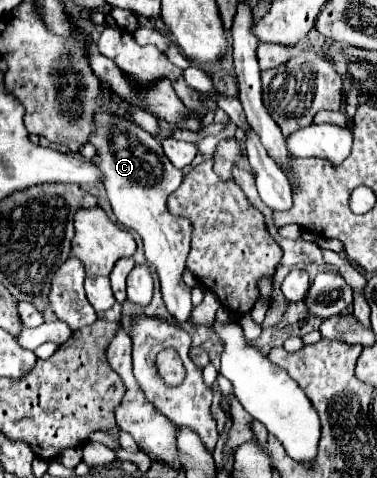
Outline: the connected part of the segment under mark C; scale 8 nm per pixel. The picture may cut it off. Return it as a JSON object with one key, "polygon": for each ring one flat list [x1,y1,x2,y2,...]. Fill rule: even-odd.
{"polygon":[[102,109,94,115,94,131,90,133,88,141,96,147,96,155,100,159,98,169,104,177,104,189,118,223,134,229,142,237,146,261,156,269,160,279,164,305,168,313,182,325,188,321,192,311,190,287,182,283,192,227,186,218,174,217,166,209,166,197,182,183,182,171,170,165,160,141,156,141,148,131,126,117,104,113]]}

